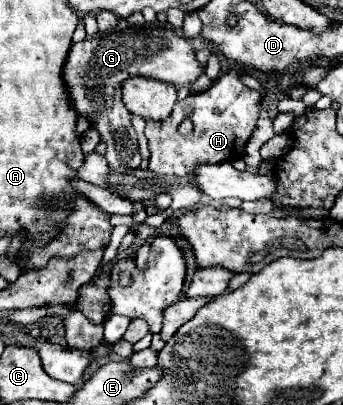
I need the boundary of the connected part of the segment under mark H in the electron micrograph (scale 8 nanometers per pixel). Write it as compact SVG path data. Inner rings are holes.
M228 70L222 76L218 76L208 90L200 94L190 94L188 98L178 100L174 104L172 114L164 122L146 120L144 136L148 138L148 146L150 146L150 170L152 172L186 176L188 172L192 172L196 164L232 162L244 154L244 146L259 117L263 94L258 90L250 90L242 82L240 74L242 70ZM186 106L194 108L190 116L194 124L194 132L188 136L182 136L178 134L178 126L186 118L184 114Z

